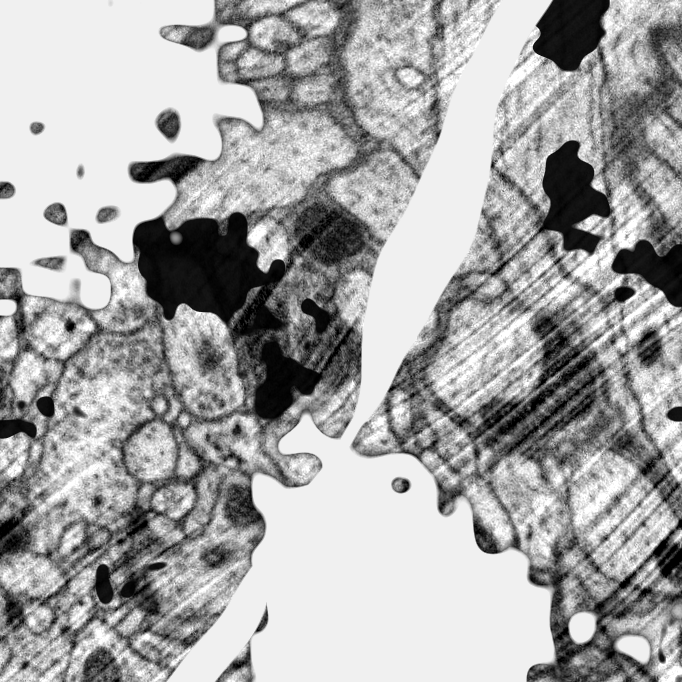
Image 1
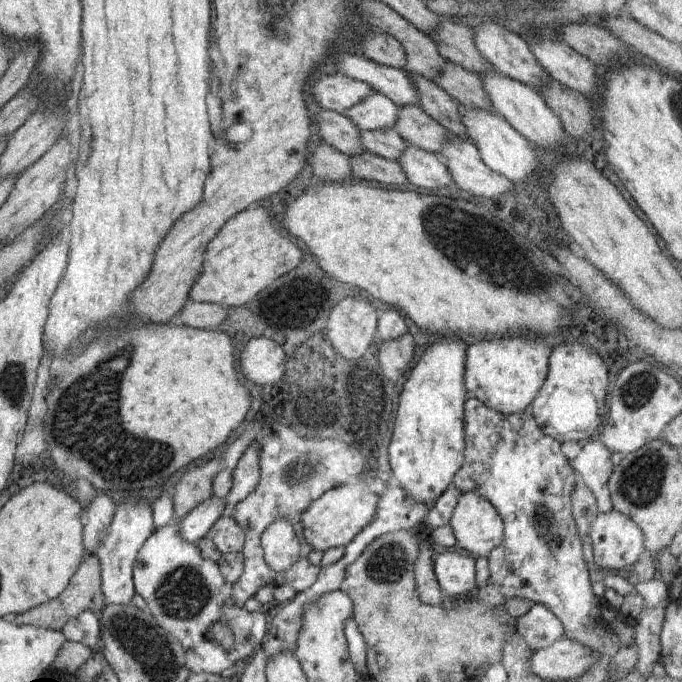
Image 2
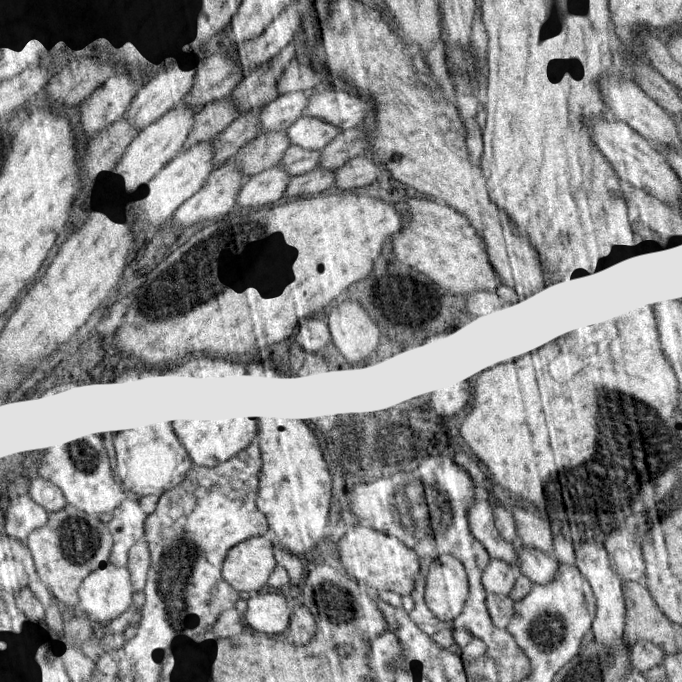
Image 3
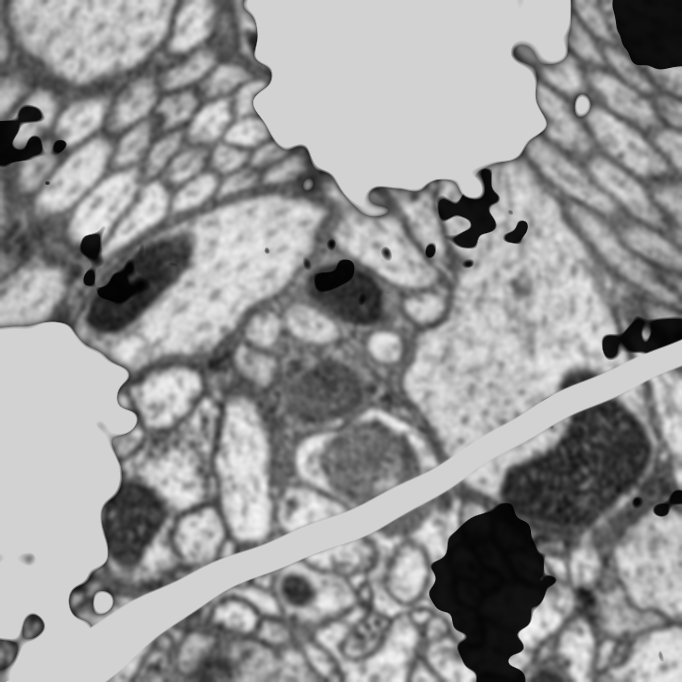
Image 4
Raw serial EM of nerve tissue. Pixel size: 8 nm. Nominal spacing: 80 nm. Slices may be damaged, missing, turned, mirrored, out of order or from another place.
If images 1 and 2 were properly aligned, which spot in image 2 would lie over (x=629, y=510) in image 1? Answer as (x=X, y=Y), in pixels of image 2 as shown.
(x=26, y=533)

